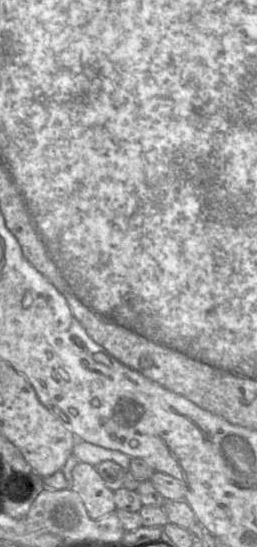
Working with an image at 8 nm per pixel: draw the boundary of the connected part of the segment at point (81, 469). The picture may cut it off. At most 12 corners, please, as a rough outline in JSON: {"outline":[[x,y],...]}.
{"outline":[[79,462],[72,487],[89,516],[117,510],[114,491],[95,466]]}

